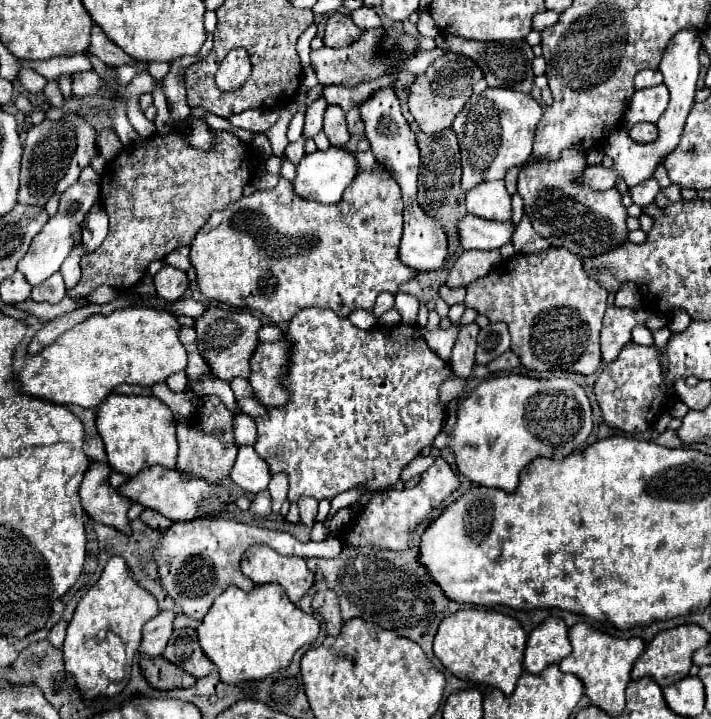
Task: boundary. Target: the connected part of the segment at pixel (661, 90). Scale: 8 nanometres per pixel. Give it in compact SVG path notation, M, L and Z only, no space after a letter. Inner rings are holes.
M664 84L634 92L630 106L624 114L624 126L632 126L636 122L656 122L664 114L668 100L670 94Z

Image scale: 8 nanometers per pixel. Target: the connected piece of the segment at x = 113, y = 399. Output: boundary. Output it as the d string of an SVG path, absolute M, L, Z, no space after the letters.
M116 392L110 394L98 408L96 428L104 440L110 468L124 476L134 476L142 468L154 464L164 468L176 466L178 440L174 416L170 408L154 396L126 396Z

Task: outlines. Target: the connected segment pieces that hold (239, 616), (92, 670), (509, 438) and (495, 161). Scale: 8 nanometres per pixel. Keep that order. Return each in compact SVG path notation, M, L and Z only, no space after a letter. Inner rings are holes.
M264 584L256 586L252 592L242 592L236 586L230 586L222 596L214 600L214 606L204 616L202 624L198 626L198 642L204 654L218 666L220 680L224 684L240 684L246 680L264 680L272 672L288 668L292 656L304 644L312 644L318 638L320 624L314 616L302 612L296 604L292 604L286 592L278 584Z
M112 556L96 586L78 602L62 646L66 672L72 676L74 686L78 686L78 692L86 702L100 696L114 698L124 690L140 646L142 626L156 614L156 598L130 578L128 566L120 556Z
M502 374L502 376L496 376L496 378L486 378L482 380L466 398L460 398L458 400L458 420L454 424L454 430L452 432L442 432L436 436L434 440L434 448L446 448L446 446L452 446L454 448L454 456L458 460L458 470L462 472L462 476L466 476L470 482L478 484L478 486L490 486L490 488L500 488L504 492L514 492L518 488L518 476L522 472L522 468L534 460L534 458L552 458L552 460L564 460L570 452L582 448L582 444L586 442L586 438L590 436L592 432L592 408L590 408L590 402L588 402L588 396L584 392L584 388L580 384L576 384L574 380L570 378L548 378L548 380L540 380L540 378L530 378L530 376L522 376L522 374Z
M486 88L480 94L472 94L452 126L452 132L456 134L460 146L462 190L468 192L480 182L502 180L510 168L526 164L532 156L534 130L540 116L542 106L530 94L524 92L506 88Z

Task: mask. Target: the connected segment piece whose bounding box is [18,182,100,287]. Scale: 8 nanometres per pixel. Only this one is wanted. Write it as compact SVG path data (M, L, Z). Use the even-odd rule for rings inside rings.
M76 182L70 188L66 188L66 192L60 194L60 212L48 220L48 224L42 228L38 236L34 236L28 254L18 262L18 272L24 274L24 278L32 287L40 285L50 274L56 274L60 270L64 258L70 254L74 244L80 242L80 228L82 228L84 214L98 200L100 200L100 186L96 182L90 184Z

